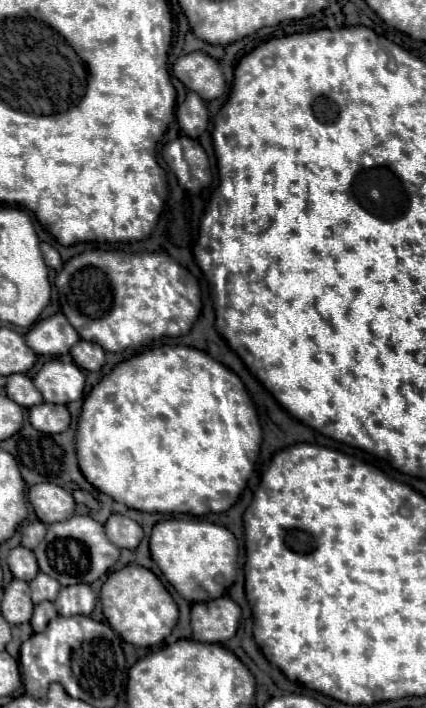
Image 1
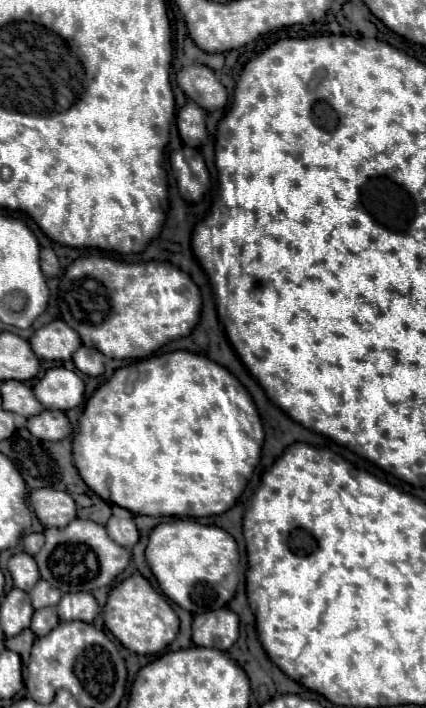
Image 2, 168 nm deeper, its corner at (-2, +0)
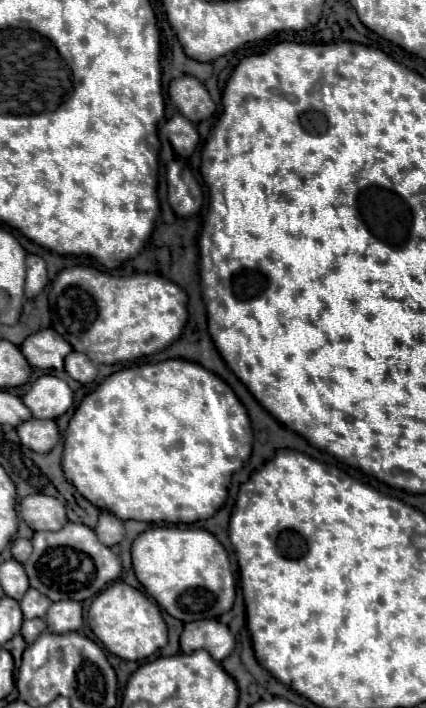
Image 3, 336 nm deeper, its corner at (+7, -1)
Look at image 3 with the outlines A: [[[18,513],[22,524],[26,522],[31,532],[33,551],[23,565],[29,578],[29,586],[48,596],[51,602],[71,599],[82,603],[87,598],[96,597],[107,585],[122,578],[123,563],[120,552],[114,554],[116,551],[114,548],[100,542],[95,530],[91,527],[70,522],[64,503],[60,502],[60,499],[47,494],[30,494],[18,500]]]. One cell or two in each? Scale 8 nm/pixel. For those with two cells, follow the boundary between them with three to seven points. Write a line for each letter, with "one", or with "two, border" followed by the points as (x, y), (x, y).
A: two, border (68, 520), (63, 526), (55, 530), (33, 530), (31, 532)

